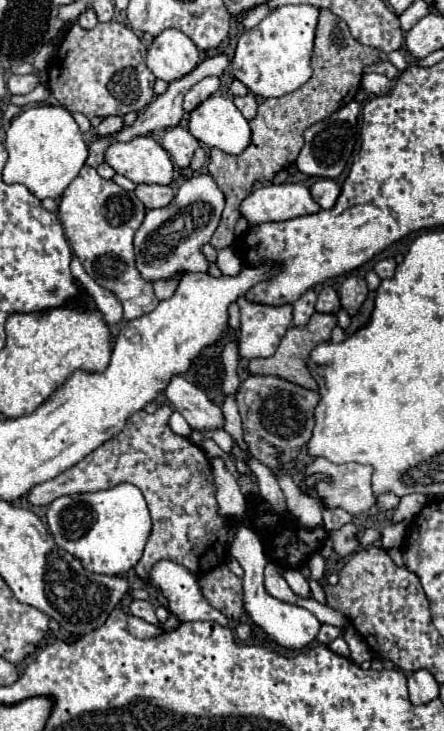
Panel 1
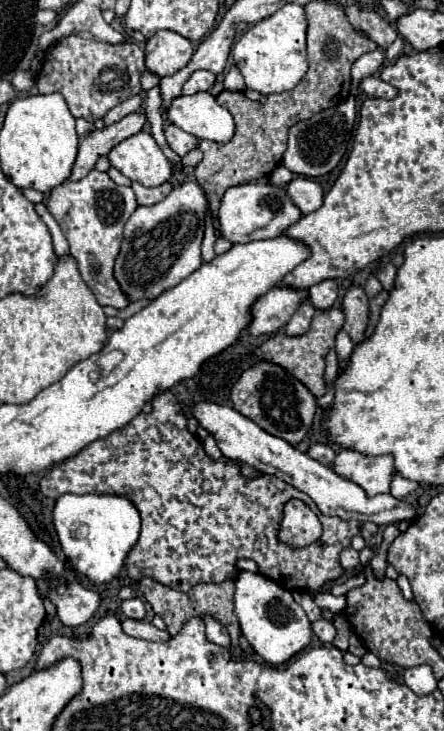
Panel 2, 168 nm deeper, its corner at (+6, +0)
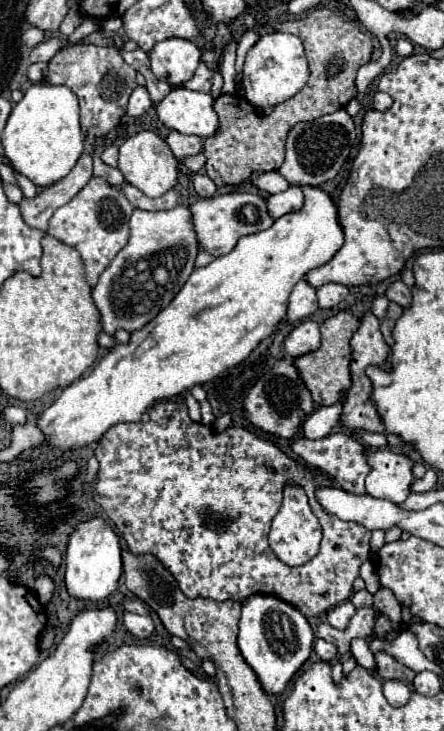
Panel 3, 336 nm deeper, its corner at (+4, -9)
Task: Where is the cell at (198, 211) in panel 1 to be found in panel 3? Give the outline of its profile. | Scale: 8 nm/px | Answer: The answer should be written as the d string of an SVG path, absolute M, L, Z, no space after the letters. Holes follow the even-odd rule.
M177 205L171 211L135 209L129 225L129 243L117 253L93 287L93 299L101 313L101 329L111 337L119 329L129 333L139 331L157 317L157 313L163 311L185 285L195 269L195 257L199 253L187 205Z

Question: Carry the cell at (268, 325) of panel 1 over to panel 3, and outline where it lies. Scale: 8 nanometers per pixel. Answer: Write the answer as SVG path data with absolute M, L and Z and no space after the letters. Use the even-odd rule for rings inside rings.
M301 279L291 297L289 297L289 309L287 309L287 319L291 323L307 317L307 315L313 315L317 311L317 295L315 295L315 287L311 287L305 279Z

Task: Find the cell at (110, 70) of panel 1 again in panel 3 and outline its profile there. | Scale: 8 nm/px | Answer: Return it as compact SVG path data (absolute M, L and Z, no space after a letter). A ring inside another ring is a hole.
M71 45L63 51L59 51L51 61L49 61L49 73L47 73L47 79L53 83L53 85L67 85L77 97L79 97L79 105L81 105L81 129L85 135L91 135L91 137L107 137L119 123L121 123L121 117L125 115L125 109L127 109L127 101L129 101L129 95L133 93L135 89L135 75L137 71L131 69L117 47L97 47L97 45Z

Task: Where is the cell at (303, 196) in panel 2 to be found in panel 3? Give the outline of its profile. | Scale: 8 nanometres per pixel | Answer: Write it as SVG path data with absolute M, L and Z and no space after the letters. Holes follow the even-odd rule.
M291 185L287 191L267 197L267 211L273 219L279 219L285 213L291 213L301 207L303 207L303 191L297 185Z

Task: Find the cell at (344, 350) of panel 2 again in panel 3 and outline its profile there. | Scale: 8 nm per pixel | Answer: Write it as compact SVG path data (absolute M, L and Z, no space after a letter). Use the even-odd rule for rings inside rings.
M343 403L339 405L331 405L331 407L319 407L317 411L313 411L303 423L301 423L301 431L307 439L321 439L325 435L331 433L331 429L339 423L339 413L343 409Z

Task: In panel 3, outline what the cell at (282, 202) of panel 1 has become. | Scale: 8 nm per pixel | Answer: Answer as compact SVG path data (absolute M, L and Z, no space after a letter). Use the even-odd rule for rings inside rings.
M233 191L195 201L193 205L189 205L189 211L199 247L215 257L229 253L235 247L235 241L239 241L239 237L269 229L273 225L273 219L267 213L265 199L259 197L257 193L247 193L247 191Z

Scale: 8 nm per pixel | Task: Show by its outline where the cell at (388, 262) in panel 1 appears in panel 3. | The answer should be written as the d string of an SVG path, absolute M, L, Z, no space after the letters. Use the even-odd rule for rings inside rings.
M395 281L395 283L387 289L387 299L407 309L407 307L411 305L411 289L409 289L403 281Z

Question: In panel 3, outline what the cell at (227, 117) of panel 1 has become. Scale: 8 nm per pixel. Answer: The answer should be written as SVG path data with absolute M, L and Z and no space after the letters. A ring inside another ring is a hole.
M173 87L167 97L155 105L155 111L165 127L185 135L209 137L219 129L213 97L209 93Z

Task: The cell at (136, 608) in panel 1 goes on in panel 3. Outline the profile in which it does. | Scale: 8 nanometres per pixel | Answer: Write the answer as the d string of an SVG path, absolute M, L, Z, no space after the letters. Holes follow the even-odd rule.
M125 613L123 615L123 625L137 639L149 637L153 633L153 629L155 629L151 617L141 617L141 615L135 615L135 613Z

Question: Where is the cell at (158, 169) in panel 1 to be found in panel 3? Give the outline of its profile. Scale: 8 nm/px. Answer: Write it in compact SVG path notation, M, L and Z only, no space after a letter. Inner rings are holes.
M141 131L127 137L119 147L119 171L127 183L141 189L147 197L161 197L177 183L179 159L171 153L167 141L161 139L155 131Z

